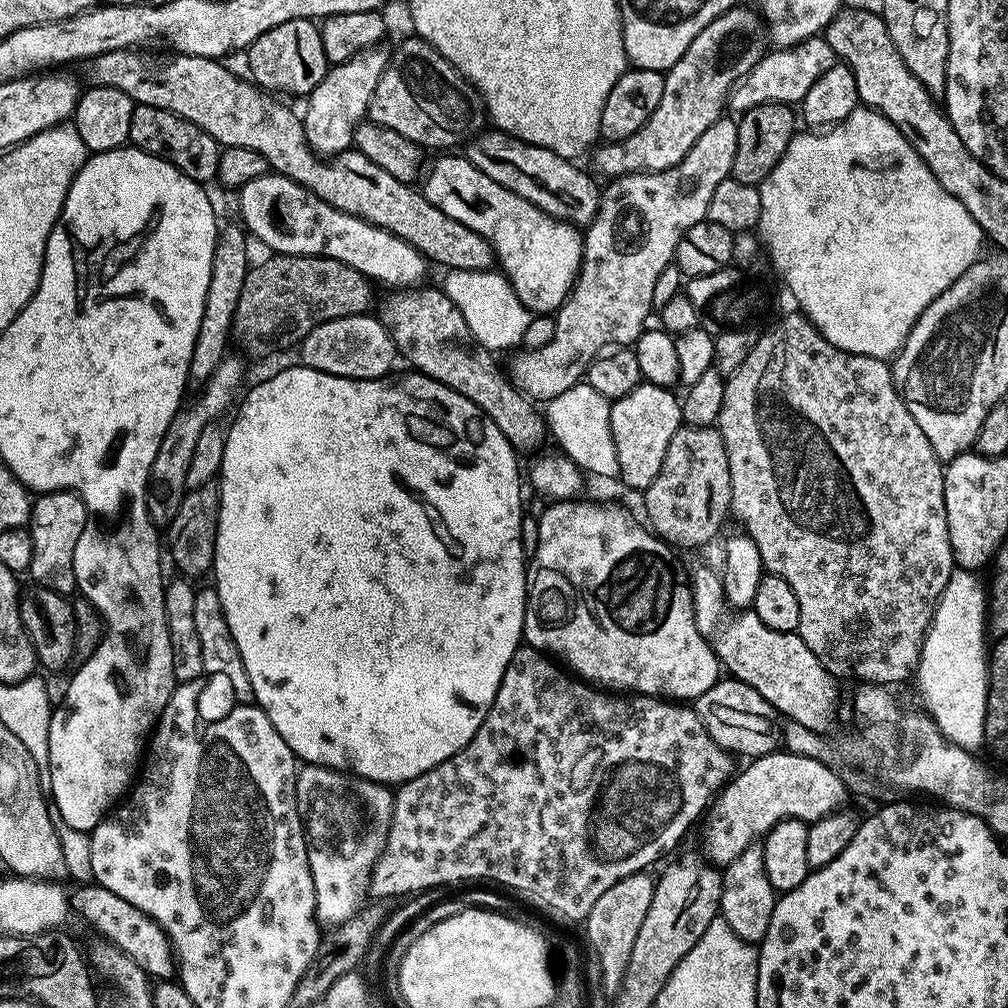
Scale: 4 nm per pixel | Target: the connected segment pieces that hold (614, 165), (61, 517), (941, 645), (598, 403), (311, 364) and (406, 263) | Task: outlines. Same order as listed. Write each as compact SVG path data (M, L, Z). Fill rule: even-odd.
M737 6L714 18L714 22L710 22L710 26L706 26L706 30L702 30L702 34L694 38L694 42L690 42L686 54L682 54L675 66L668 69L664 77L662 99L658 106L654 106L654 114L650 114L647 122L624 140L604 142L595 149L597 170L607 178L615 178L629 176L632 172L661 172L670 166L678 166L678 162L682 162L682 158L690 154L694 142L698 142L698 138L702 138L702 134L706 134L706 130L710 130L710 126L721 119L723 112L720 111L725 111L729 93L764 57L764 44L766 45L766 32L762 27L762 17L755 7Z
M46 492L37 495L32 507L30 531L34 538L34 558L27 570L39 587L57 592L65 598L77 591L74 578L74 550L78 550L78 538L82 530L89 527L90 513L76 492Z
M956 570L950 582L946 582L946 590L942 590L932 624L924 636L914 680L920 683L927 715L935 720L948 742L979 753L988 709L990 644L984 641L984 628L989 627L989 593L986 584L976 576L979 575L972 570Z
M581 382L547 401L546 428L557 440L559 451L569 456L585 473L615 477L619 473L618 454L610 430L611 403L587 382Z
M375 315L347 316L334 318L330 322L322 322L306 334L306 338L298 345L300 351L299 363L305 368L322 370L326 374L334 374L351 380L379 380L387 377L393 371L392 363L398 360L398 353L384 323Z
M269 174L246 182L238 190L240 216L253 241L261 240L272 254L325 256L354 266L373 282L381 280L392 290L415 288L425 283L429 261L416 247L370 222L346 214L285 176Z

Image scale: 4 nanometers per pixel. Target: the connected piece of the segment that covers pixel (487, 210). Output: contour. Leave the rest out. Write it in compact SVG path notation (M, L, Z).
M440 154L432 164L432 169L423 177L422 194L442 214L454 218L454 222L462 222L462 226L470 226L474 234L486 238L492 247L492 255L499 271L508 277L514 294L524 303L525 309L532 314L552 314L564 303L564 299L576 283L576 275L580 273L580 263L584 257L584 238L577 225L559 220L546 214L534 202L526 202L514 190L506 190L506 186L498 186L494 178L486 178L478 166L471 164L462 154Z

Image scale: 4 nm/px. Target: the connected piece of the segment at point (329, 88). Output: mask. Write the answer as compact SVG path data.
M384 46L367 48L341 64L333 64L318 86L307 97L308 109L302 112L306 142L321 158L337 156L353 147L354 133L368 115L368 104L390 59Z

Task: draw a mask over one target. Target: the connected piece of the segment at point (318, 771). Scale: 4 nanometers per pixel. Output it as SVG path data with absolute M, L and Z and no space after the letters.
M304 764L296 774L296 808L304 821L308 842L308 865L314 878L316 918L321 925L335 926L346 922L365 907L374 866L388 841L388 827L392 821L394 792L387 784L379 784L350 772L339 772L317 764Z

